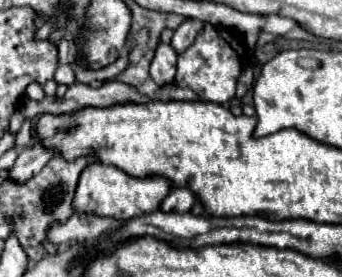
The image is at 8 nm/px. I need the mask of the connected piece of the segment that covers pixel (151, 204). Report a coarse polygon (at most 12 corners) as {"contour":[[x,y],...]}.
{"contour":[[91,163],[73,209],[133,219],[159,209],[163,177]]}

